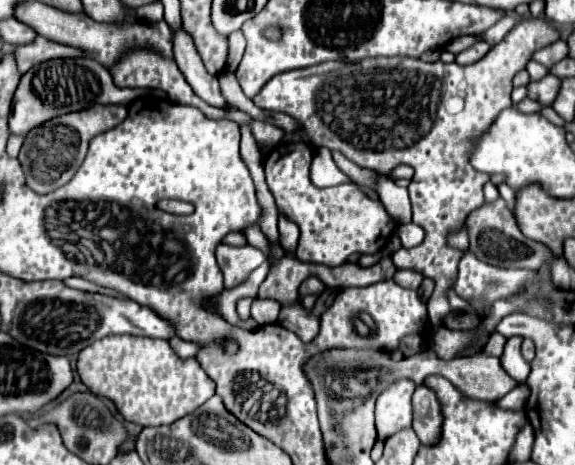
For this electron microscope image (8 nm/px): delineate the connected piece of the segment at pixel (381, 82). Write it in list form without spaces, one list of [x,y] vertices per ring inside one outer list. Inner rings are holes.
[[[530,18],[518,22],[500,44],[492,46],[490,52],[474,64],[460,66],[456,62],[422,62],[418,58],[368,58],[362,62],[322,62],[318,66],[288,70],[276,74],[266,86],[254,96],[254,104],[262,110],[286,112],[302,124],[302,140],[314,148],[326,146],[328,150],[342,152],[348,160],[358,166],[376,170],[380,174],[388,174],[398,164],[410,164],[414,168],[412,184],[408,186],[410,202],[412,202],[412,222],[422,226],[426,236],[424,242],[416,248],[400,248],[392,254],[394,266],[416,270],[436,282],[436,288],[428,300],[428,318],[434,328],[442,326],[444,318],[450,312],[450,304],[446,300],[446,290],[452,288],[458,274],[458,260],[462,258],[462,250],[454,250],[446,246],[446,232],[450,228],[458,228],[464,218],[484,204],[482,186],[490,180],[490,176],[476,172],[468,164],[468,146],[470,138],[482,134],[490,122],[496,120],[498,112],[512,106],[512,78],[518,70],[522,70],[530,54],[534,50],[544,48],[558,40],[558,32],[540,18]],[[460,98],[460,110],[452,110],[452,100]]]

